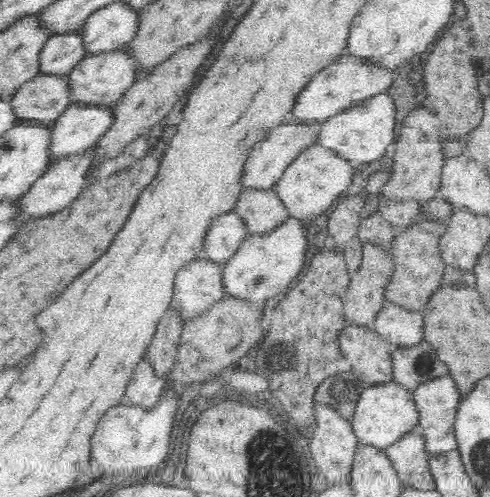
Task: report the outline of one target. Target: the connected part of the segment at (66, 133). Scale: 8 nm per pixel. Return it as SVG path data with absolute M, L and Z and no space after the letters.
M69 105L49 127L48 163L90 149L112 120L110 107Z

